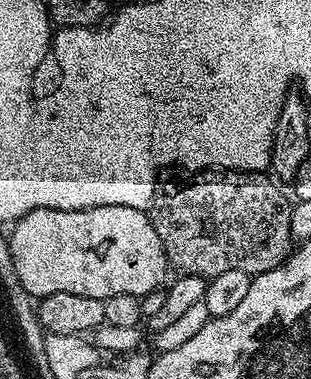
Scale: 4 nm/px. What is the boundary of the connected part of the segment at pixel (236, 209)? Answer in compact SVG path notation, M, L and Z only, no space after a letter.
M209 169L193 179L196 179L193 183L184 183L173 191L161 190L150 208L152 223L156 226L158 241L162 241L169 268L176 270L177 267L180 275L197 275L206 281L218 277L218 273L230 273L230 269L245 271L255 277L282 265L292 254L294 240L290 217L293 204L288 203L289 196L284 196L267 174Z

